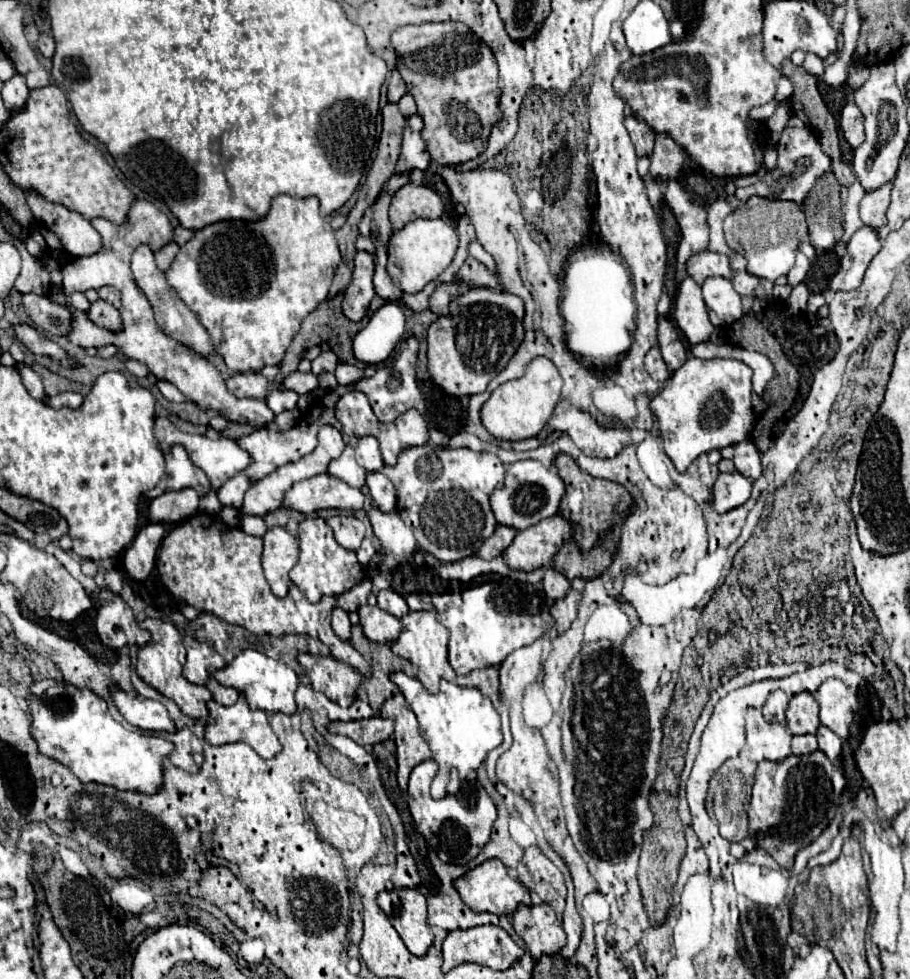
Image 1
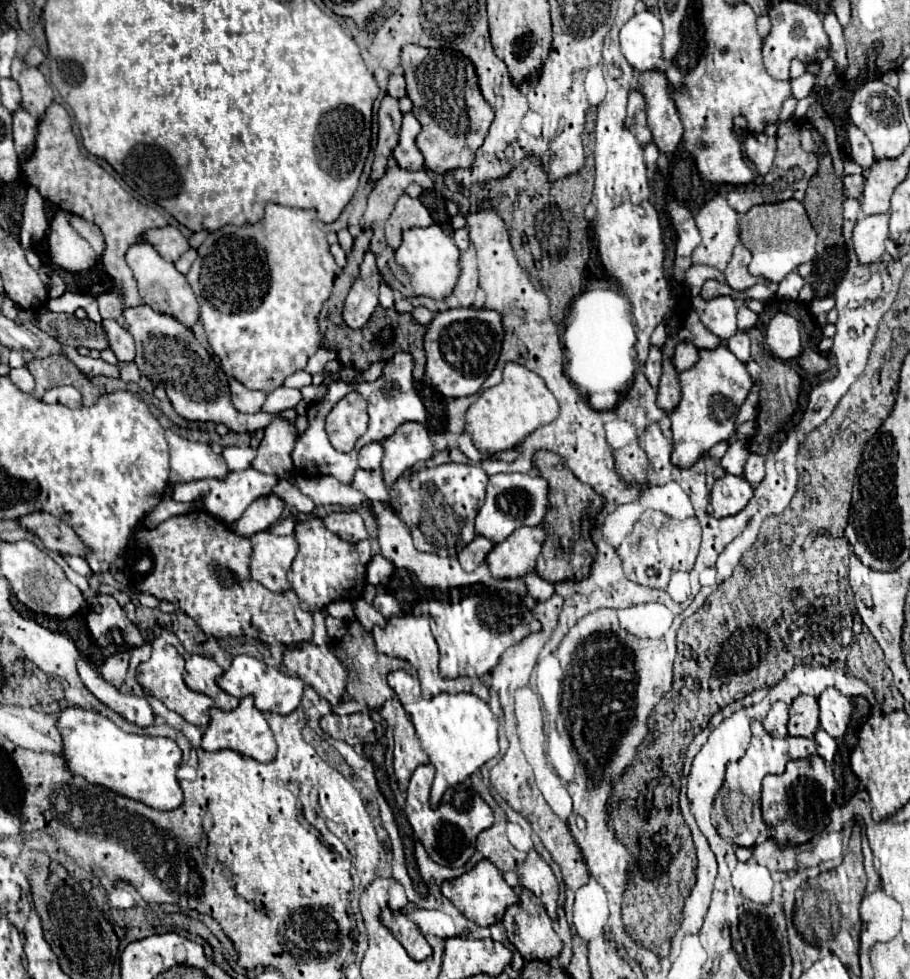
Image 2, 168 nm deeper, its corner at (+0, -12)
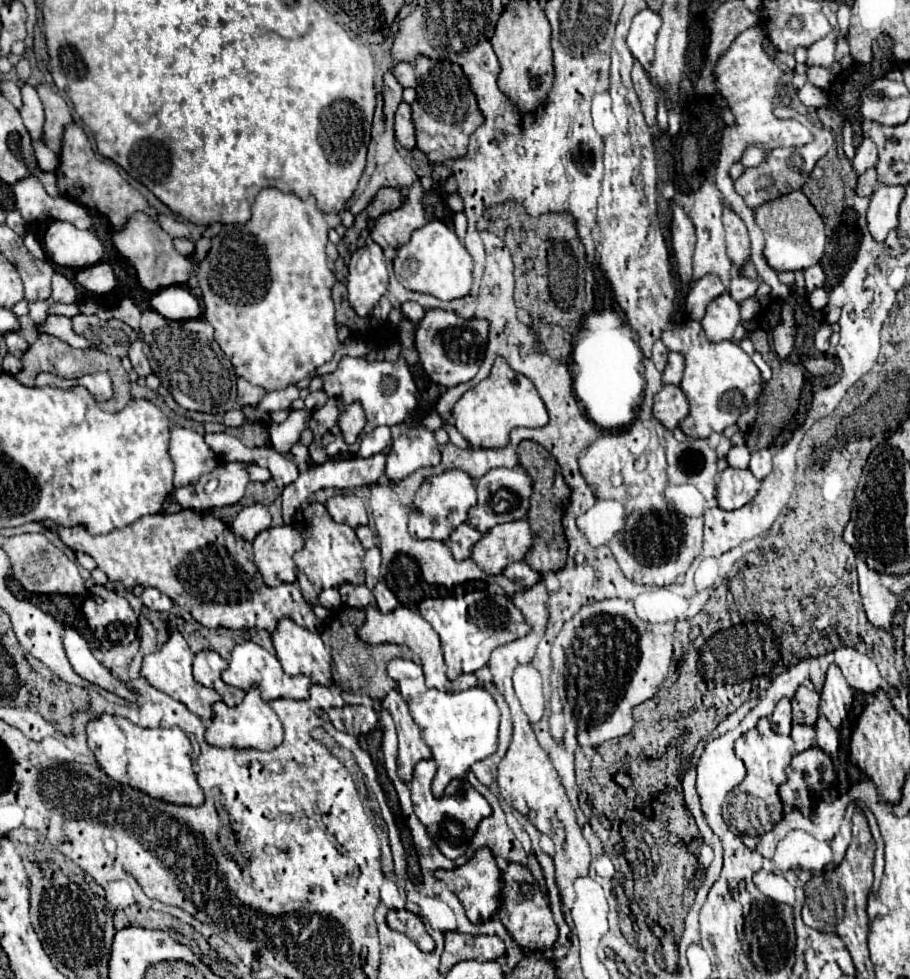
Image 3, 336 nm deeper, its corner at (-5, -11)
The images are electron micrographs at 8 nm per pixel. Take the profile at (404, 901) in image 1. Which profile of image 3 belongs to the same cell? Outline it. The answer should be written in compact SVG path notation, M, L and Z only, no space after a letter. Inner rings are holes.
M390 910L386 916L386 922L392 930L406 934L422 952L432 952L434 950L434 940L426 932L424 922L418 914L410 910Z

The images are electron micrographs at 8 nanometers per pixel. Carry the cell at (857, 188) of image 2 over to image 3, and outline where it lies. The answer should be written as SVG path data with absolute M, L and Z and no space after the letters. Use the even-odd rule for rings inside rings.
M870 168L870 170L866 170L866 174L860 174L860 176L858 176L856 194L858 194L858 196L872 196L876 184L878 184L878 174L876 174L874 168Z

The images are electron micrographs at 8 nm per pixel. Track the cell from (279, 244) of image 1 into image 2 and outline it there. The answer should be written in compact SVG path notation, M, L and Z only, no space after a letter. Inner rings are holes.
M267 203L265 207L265 217L255 223L255 225L243 225L243 227L235 227L235 225L225 225L219 231L209 233L209 237L205 239L205 243L197 249L197 259L191 265L189 273L187 273L187 283L191 285L195 299L201 307L201 323L205 327L209 345L213 347L215 355L221 361L223 371L229 377L235 377L239 383L243 383L245 387L253 387L253 389L261 389L265 393L271 393L273 389L283 385L283 379L289 377L291 373L305 369L307 359L321 347L319 343L319 327L317 327L317 315L323 307L323 303L329 299L331 289L333 289L333 281L337 275L337 263L333 259L333 255L329 253L329 243L325 237L325 229L323 225L317 221L317 213L313 209L291 209L291 207L283 207L277 203Z

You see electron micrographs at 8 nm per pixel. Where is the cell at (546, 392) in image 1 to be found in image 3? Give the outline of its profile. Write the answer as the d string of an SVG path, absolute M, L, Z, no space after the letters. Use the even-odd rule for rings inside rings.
M496 358L494 366L480 384L472 386L468 392L462 394L462 398L452 408L454 426L458 432L470 442L472 448L490 448L498 450L506 446L508 434L512 428L524 426L524 428L542 428L548 422L548 412L544 402L540 400L538 392L534 390L534 384L514 372L510 366L506 366L504 358Z

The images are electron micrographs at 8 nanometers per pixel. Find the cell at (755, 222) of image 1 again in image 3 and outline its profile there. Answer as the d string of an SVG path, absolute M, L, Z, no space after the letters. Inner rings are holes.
M800 190L762 204L756 212L756 222L762 228L764 238L766 238L764 256L774 270L796 272L796 270L804 270L820 262L824 254L824 246L826 246L824 222L820 214L814 210L814 206L810 204L810 200Z

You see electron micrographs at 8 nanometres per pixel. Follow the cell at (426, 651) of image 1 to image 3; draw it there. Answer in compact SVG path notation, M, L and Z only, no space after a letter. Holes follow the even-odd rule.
M368 606L366 610L366 620L364 624L358 628L358 636L366 642L366 644L382 644L382 642L392 642L392 644L406 644L422 662L424 666L424 676L426 676L426 686L430 688L438 688L444 692L456 692L456 690L466 690L470 686L452 686L454 682L450 682L446 678L446 664L442 658L442 650L440 650L440 640L438 634L434 634L434 628L420 616L418 610L410 610L406 606L398 606L388 614L382 614L378 608Z

